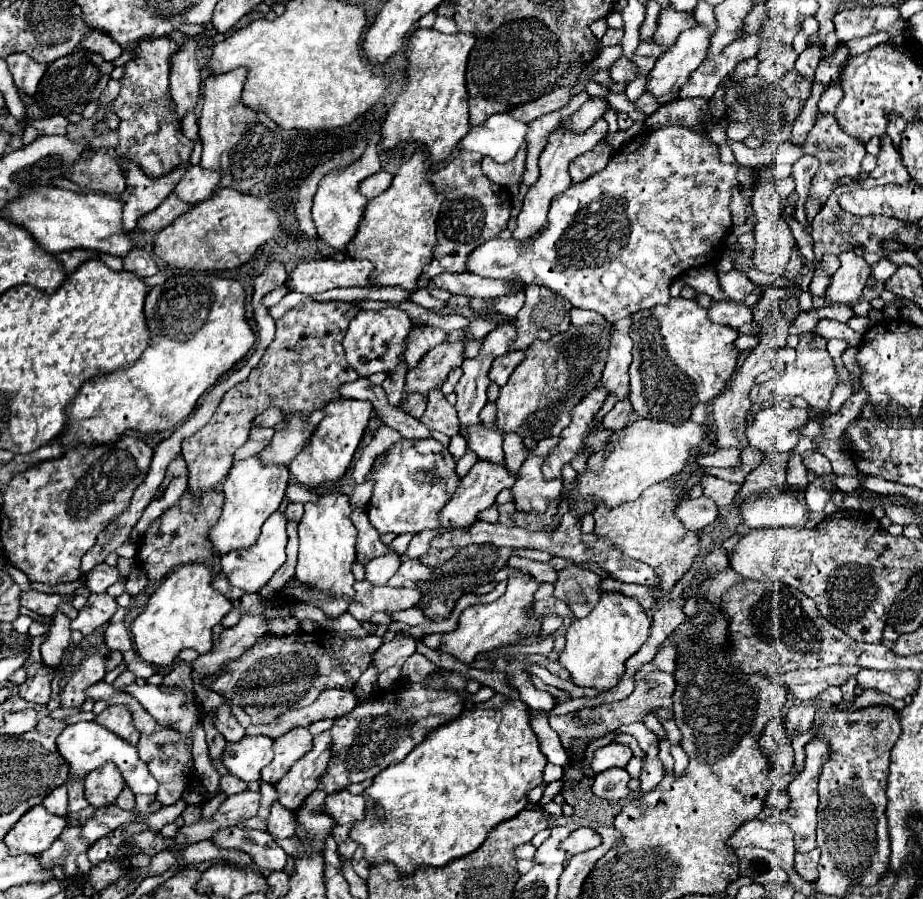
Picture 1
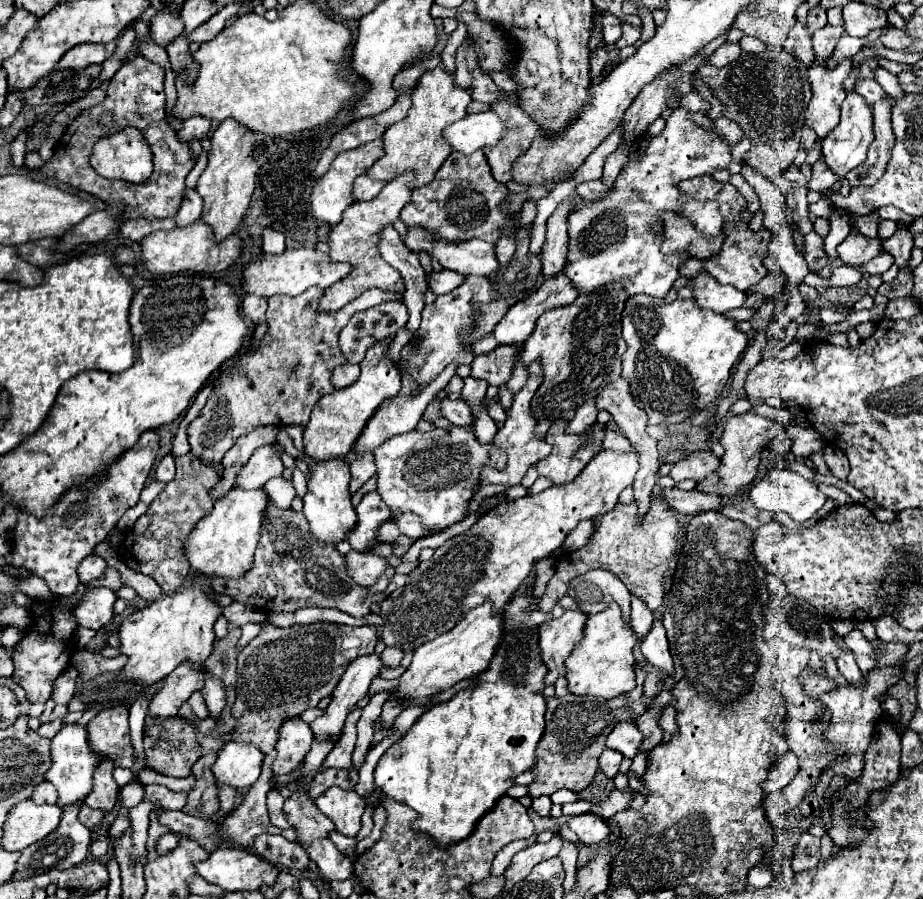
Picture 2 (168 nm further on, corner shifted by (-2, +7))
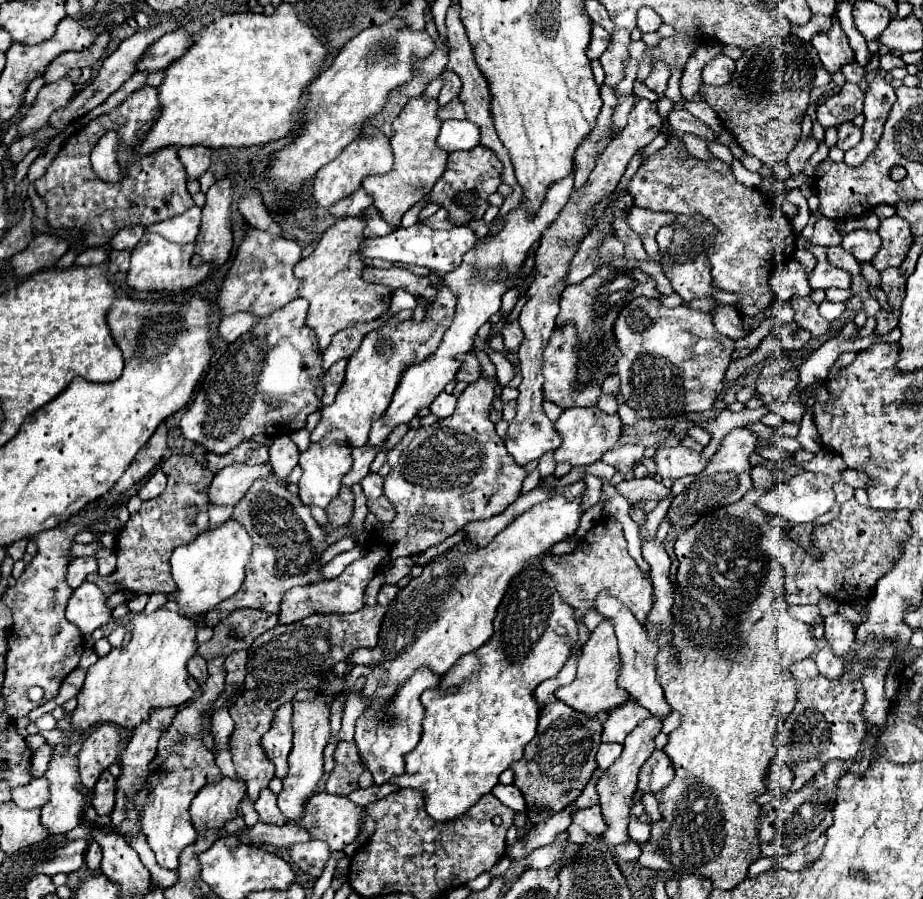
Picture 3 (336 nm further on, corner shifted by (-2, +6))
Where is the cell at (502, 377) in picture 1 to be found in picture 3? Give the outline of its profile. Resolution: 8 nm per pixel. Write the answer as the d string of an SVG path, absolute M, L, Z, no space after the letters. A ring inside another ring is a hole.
M468 353L464 357L464 365L462 369L456 373L458 381L466 381L466 383L474 383L476 379L480 379L480 363L476 359L474 353Z

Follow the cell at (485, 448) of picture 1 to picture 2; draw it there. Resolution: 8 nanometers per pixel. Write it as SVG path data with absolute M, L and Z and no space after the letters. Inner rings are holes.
M450 398L442 400L440 402L440 412L454 426L468 426L468 424L472 424L472 410L462 398L458 398L458 400L450 400Z

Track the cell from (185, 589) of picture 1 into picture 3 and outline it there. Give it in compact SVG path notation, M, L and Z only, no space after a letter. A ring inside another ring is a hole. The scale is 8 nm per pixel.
M156 609L154 613L138 613L132 619L132 639L124 647L114 647L108 655L100 657L88 671L86 681L78 693L78 707L72 713L72 727L78 731L86 731L98 723L116 723L124 729L134 729L140 721L148 719L150 707L166 707L166 705L182 705L194 693L188 687L188 669L186 663L198 653L196 643L196 623L188 621L188 617L180 617L176 611Z

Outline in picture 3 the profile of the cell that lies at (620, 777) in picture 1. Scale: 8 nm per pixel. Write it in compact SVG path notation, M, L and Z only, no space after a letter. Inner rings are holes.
M602 743L600 749L598 749L598 753L596 753L598 767L602 771L608 769L620 757L620 753L622 753L622 745L618 745L618 743Z

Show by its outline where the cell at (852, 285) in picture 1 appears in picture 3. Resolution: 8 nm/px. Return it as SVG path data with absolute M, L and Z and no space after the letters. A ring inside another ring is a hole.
M858 229L842 237L842 249L852 253L858 263L872 263L872 257L876 257L880 249L880 237L878 233Z

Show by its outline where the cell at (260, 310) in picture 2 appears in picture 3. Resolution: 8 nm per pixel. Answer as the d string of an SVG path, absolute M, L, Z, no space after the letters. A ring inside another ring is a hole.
M234 313L234 315L228 315L222 319L222 323L218 327L218 335L224 341L232 343L240 335L248 333L248 329L252 329L256 323L258 323L258 317L254 313Z

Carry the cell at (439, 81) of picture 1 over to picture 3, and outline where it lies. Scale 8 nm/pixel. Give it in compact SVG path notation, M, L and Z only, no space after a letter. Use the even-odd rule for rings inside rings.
M424 95L414 97L402 109L398 119L392 123L394 137L390 139L394 151L394 165L384 175L372 175L362 181L362 187L374 197L374 207L382 213L384 221L394 229L400 223L400 217L418 203L438 181L438 177L446 171L448 153L444 149L436 149L436 137L442 121L438 119L438 101L426 99Z

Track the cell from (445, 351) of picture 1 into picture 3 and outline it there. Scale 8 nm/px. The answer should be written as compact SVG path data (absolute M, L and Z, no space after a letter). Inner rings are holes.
M384 443L382 445L376 445L376 447L370 447L370 445L364 445L364 449L352 449L352 459L354 459L354 467L344 475L342 479L342 485L354 485L358 481L362 481L362 477L368 475L368 469L370 469L370 463L374 461L374 457L382 451Z

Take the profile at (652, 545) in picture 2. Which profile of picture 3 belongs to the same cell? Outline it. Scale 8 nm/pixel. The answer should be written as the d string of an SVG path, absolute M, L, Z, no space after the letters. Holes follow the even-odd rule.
M606 519L596 523L584 541L578 543L578 547L562 557L556 557L552 553L544 555L544 571L550 573L554 579L556 591L560 593L560 599L576 609L576 619L582 619L586 609L594 607L594 597L598 591L608 589L612 595L616 595L622 603L628 605L628 609L636 615L636 619L644 625L646 615L650 611L652 603L652 585L646 581L642 569L636 565L636 561L626 551L626 539L620 521Z

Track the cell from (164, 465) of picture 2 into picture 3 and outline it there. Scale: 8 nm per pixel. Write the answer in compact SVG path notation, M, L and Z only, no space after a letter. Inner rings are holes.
M156 471L156 473L148 479L148 483L142 485L140 497L142 497L142 499L152 499L152 497L160 495L164 487L166 487L166 477L164 477L162 471Z

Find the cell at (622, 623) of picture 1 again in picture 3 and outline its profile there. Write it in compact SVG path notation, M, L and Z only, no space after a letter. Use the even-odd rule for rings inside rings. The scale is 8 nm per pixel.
M604 619L592 631L590 639L582 647L582 655L578 659L578 675L576 675L576 679L570 685L560 687L556 691L556 699L564 701L572 709L582 711L586 715L596 715L600 711L610 711L610 709L626 703L626 699L628 699L628 691L618 687L618 683L616 683L618 671L620 671L620 653L618 653L618 647L616 647L612 621Z

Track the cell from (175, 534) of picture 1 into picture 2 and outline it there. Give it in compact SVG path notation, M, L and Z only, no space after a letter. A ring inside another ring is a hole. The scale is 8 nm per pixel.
M190 452L184 456L174 456L174 462L176 478L166 484L146 514L136 520L136 524L122 536L118 544L120 560L130 570L152 576L166 594L176 592L184 584L184 578L188 578L188 562L182 554L182 542L198 524L198 520L212 512L214 502L210 500L210 490L220 482L218 472Z

